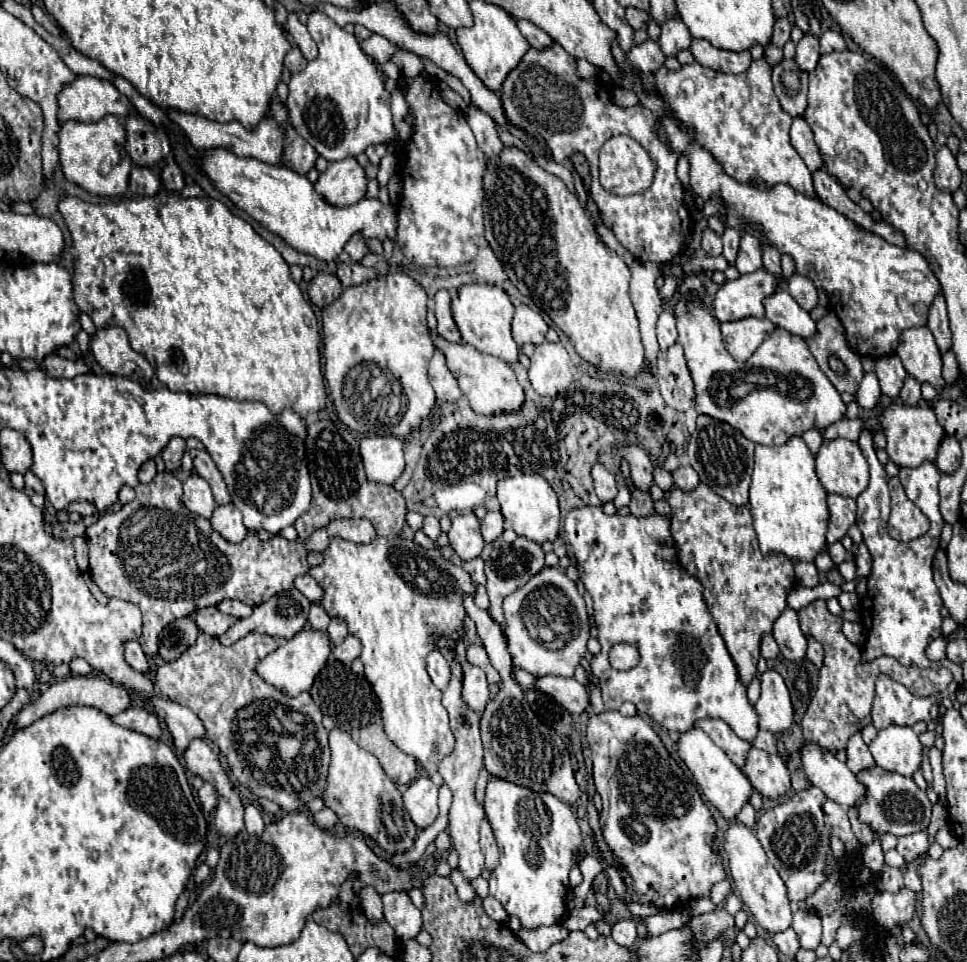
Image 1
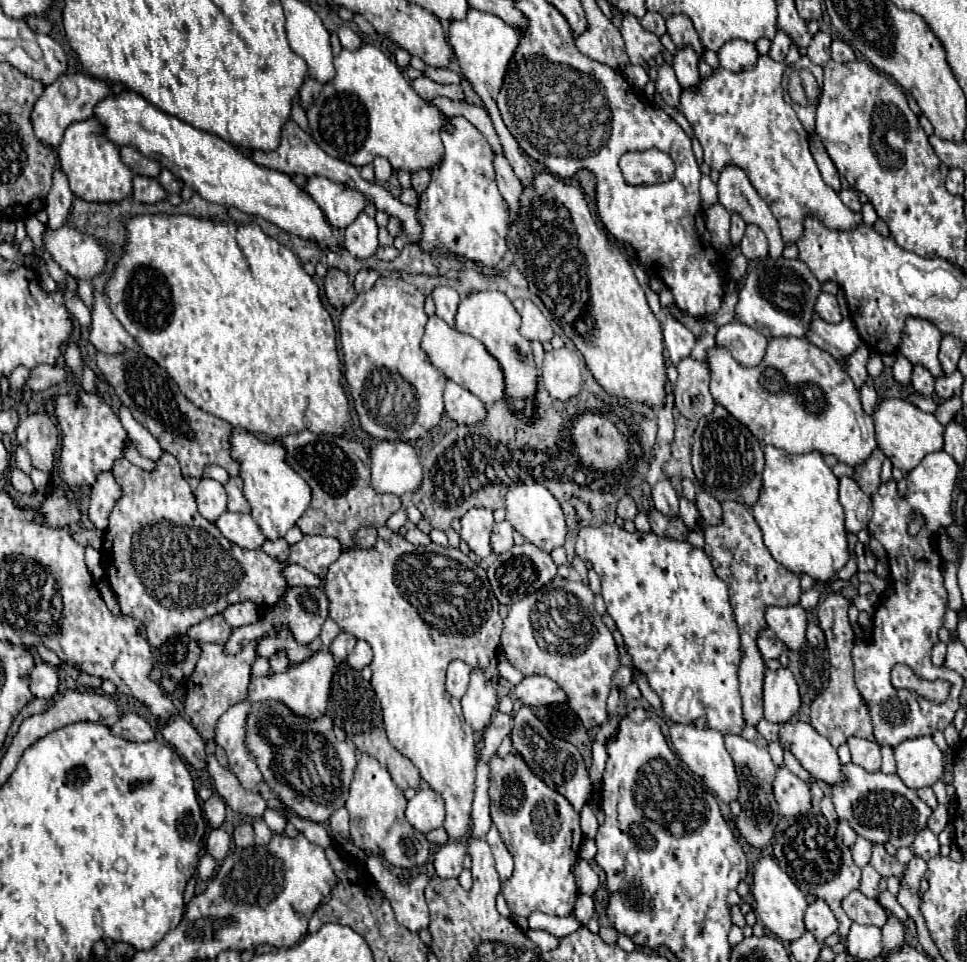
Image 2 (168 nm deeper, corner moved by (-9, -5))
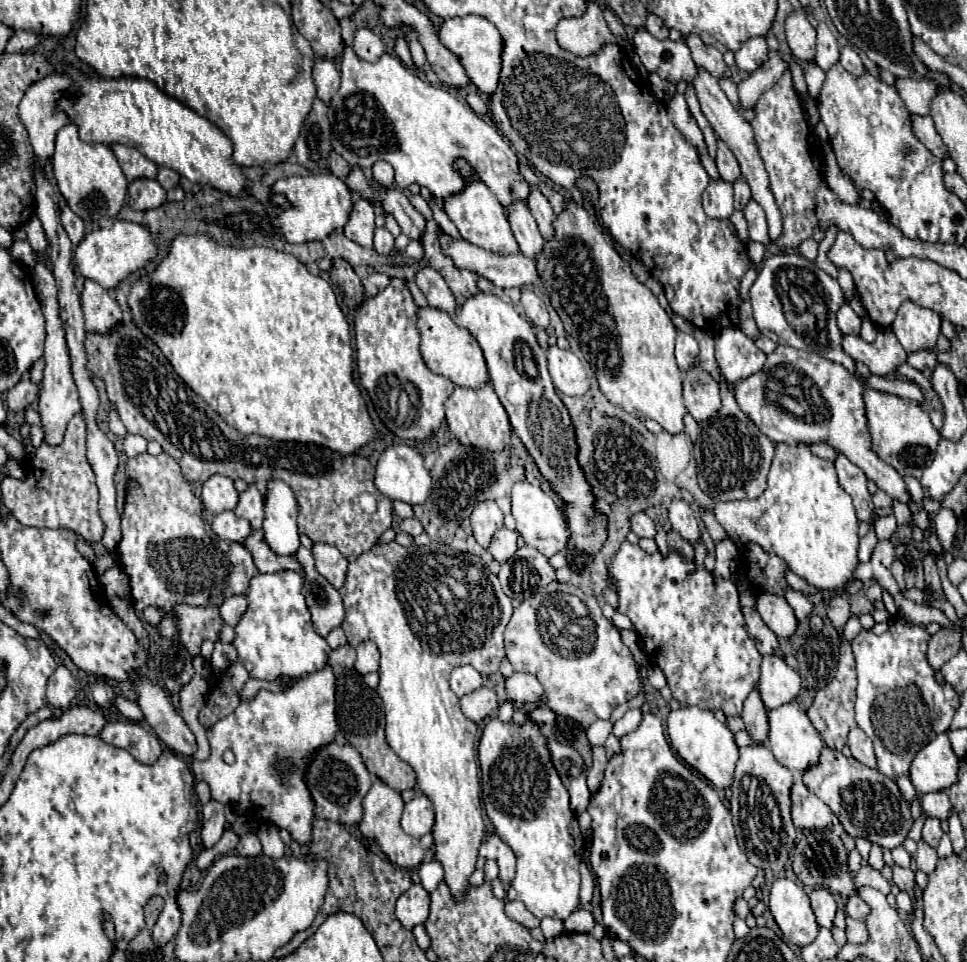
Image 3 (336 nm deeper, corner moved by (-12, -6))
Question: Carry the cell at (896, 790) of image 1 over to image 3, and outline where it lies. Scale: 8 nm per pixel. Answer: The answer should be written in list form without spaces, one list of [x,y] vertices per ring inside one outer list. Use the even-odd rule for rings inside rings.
[[[824,747],[818,763],[804,771],[802,781],[814,795],[818,795],[830,807],[830,811],[838,817],[842,829],[850,837],[864,837],[870,843],[894,849],[902,845],[912,827],[910,805],[900,797],[896,781],[884,777],[876,769],[860,765],[852,757],[844,757],[836,749]]]

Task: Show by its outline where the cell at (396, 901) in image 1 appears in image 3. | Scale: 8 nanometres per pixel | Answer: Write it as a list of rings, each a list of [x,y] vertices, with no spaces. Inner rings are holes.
[[[412,885],[396,901],[396,917],[406,929],[424,923],[428,919],[428,911],[430,911],[430,895],[424,891],[422,885]]]

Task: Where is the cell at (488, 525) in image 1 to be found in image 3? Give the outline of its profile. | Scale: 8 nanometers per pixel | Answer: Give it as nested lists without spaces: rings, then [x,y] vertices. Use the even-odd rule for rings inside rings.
[[[506,527],[498,529],[498,531],[494,533],[494,537],[492,537],[490,547],[488,547],[490,555],[492,555],[496,561],[500,561],[500,563],[512,559],[514,553],[516,553],[516,549],[518,549],[518,547],[516,547],[516,537],[518,537],[516,531],[510,531],[510,529],[506,529]]]

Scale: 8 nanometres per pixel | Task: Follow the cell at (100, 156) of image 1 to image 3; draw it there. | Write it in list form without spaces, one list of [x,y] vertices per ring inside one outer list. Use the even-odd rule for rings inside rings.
[[[68,123],[56,133],[56,151],[52,155],[52,169],[62,197],[68,207],[88,223],[96,223],[102,217],[114,217],[126,201],[128,181],[108,145],[84,143],[78,139],[76,125]]]

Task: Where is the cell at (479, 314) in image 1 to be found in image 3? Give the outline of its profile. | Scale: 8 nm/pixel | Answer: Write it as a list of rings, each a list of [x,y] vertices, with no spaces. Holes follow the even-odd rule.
[[[480,291],[478,295],[466,299],[466,303],[458,309],[456,325],[468,329],[480,343],[490,383],[510,415],[514,433],[522,439],[542,477],[562,501],[562,517],[568,527],[566,559],[568,567],[574,573],[580,573],[584,561],[604,547],[608,537],[608,517],[594,507],[596,497],[578,463],[576,429],[566,405],[552,385],[552,377],[546,367],[546,351],[538,345],[536,335],[526,319],[510,303],[492,293]]]

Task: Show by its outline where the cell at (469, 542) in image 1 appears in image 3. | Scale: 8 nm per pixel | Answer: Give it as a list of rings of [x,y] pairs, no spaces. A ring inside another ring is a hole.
[[[482,501],[474,507],[470,515],[470,523],[472,523],[472,533],[476,541],[484,549],[488,549],[492,535],[504,525],[504,513],[496,505],[496,501]]]

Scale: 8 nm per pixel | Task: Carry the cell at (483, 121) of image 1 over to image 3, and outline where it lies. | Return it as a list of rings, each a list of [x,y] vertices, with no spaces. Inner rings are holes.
[[[522,201],[510,205],[508,221],[510,221],[512,233],[520,245],[520,253],[530,259],[536,259],[540,255],[540,249],[544,247],[544,239],[538,231],[538,225],[536,225],[530,209]]]

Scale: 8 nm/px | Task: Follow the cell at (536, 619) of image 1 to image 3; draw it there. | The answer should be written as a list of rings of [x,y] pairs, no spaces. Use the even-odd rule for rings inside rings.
[[[552,581],[544,587],[544,595],[534,595],[516,607],[504,631],[504,647],[512,667],[534,675],[544,687],[544,697],[524,707],[526,715],[536,707],[544,707],[588,729],[594,721],[608,719],[618,705],[628,703],[640,693],[642,681],[630,649],[602,615],[596,597],[586,595],[576,585]],[[564,593],[576,595],[586,605],[588,617],[576,617],[572,607],[562,599]]]

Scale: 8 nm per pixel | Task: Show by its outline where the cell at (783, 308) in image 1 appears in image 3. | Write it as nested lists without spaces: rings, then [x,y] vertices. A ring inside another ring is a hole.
[[[880,327],[874,343],[866,343],[862,337],[856,335],[846,335],[842,347],[854,361],[864,361],[868,369],[880,377],[892,375],[902,363],[906,363],[908,355],[900,341],[896,341],[892,327]]]

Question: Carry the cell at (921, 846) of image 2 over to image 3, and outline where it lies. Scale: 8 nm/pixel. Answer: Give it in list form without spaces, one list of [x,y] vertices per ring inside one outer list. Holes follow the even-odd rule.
[[[928,817],[924,821],[924,829],[922,829],[922,839],[926,843],[930,843],[932,847],[938,847],[938,841],[942,837],[942,829],[940,829],[940,819],[934,819],[934,817]]]

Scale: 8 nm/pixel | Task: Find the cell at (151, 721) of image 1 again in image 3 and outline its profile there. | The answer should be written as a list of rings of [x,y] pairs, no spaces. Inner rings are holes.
[[[116,721],[116,723],[108,723],[102,733],[100,739],[108,745],[126,749],[128,753],[132,753],[132,757],[140,763],[154,763],[158,761],[162,749],[162,743],[158,741],[158,737],[154,733],[148,733],[142,725],[132,723],[132,721]]]

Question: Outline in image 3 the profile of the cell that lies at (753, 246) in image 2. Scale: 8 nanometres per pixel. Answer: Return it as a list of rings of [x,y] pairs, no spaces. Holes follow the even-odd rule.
[[[750,199],[748,205],[744,207],[744,215],[748,221],[748,229],[750,229],[750,239],[752,241],[760,241],[760,243],[770,243],[768,237],[768,225],[766,225],[766,215],[762,211],[762,207]]]

